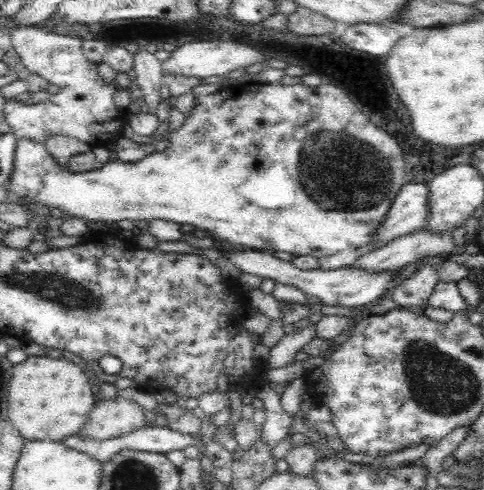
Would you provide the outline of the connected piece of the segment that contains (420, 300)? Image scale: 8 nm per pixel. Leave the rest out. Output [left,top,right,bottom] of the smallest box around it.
[389,265,438,307]

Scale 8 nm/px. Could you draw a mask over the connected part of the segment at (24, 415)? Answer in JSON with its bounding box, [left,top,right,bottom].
[8,356,95,441]

